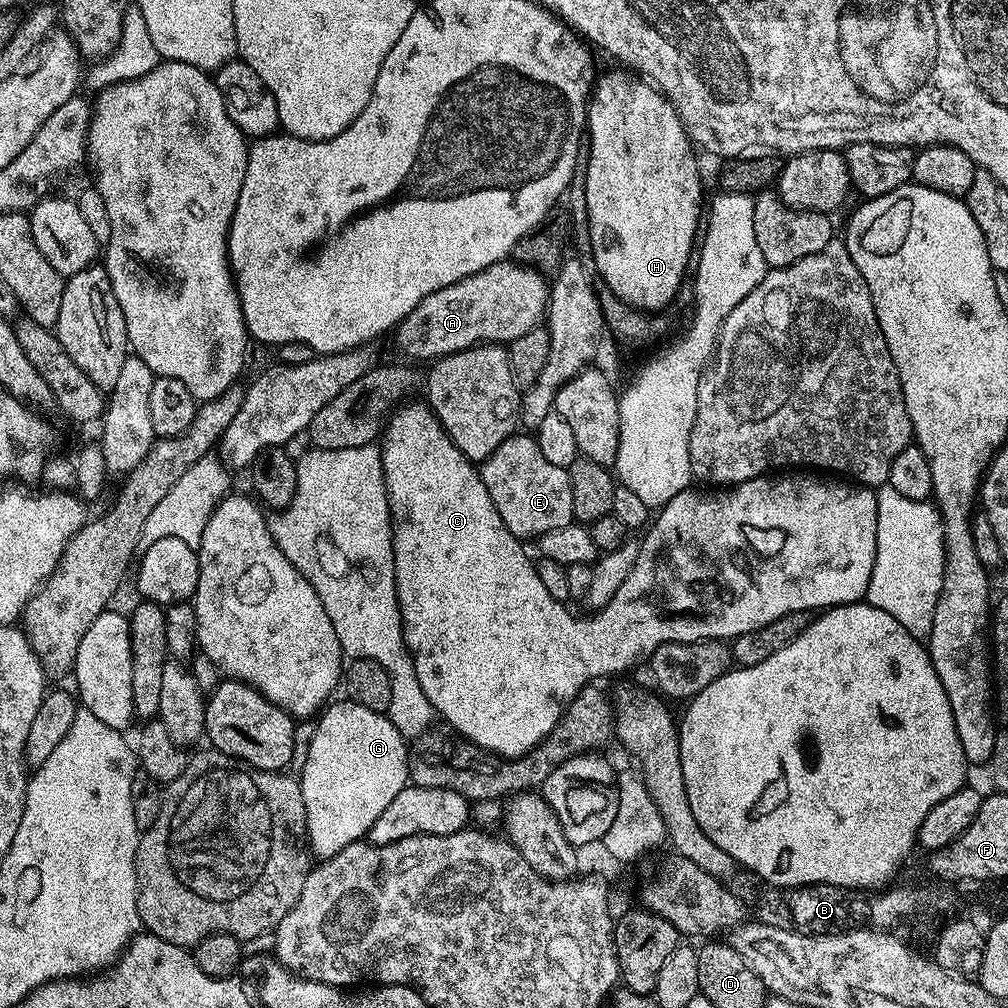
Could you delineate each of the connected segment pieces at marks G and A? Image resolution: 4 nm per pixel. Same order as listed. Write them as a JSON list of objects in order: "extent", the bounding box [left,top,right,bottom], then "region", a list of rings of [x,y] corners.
[{"extent":[299,702,409,858],"region":[[[332,702],[323,709],[316,725],[316,733],[310,743],[306,766],[299,773],[302,802],[306,802],[306,822],[308,823],[308,846],[311,855],[327,858],[338,854],[348,844],[363,841],[370,826],[378,822],[378,814],[398,798],[398,794],[409,783],[409,745],[403,734],[396,729],[383,712],[366,710],[366,706],[343,702]]]},{"extent":[394,259,549,362],"region":[[[511,259],[501,260],[499,264],[491,264],[478,274],[462,278],[422,298],[422,302],[418,302],[418,306],[414,306],[414,310],[410,310],[410,314],[396,325],[394,329],[396,344],[410,359],[428,360],[427,362],[467,348],[474,348],[481,342],[507,346],[514,338],[522,338],[522,334],[541,327],[548,311],[549,291],[549,281],[536,269],[515,263]]]}]

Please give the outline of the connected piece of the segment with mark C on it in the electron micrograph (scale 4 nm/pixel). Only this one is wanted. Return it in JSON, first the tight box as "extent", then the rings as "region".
{"extent":[382,403,878,758],"region":[[[427,403],[412,404],[409,408],[400,406],[389,415],[386,421],[386,427],[382,433],[382,470],[384,471],[384,481],[386,482],[386,490],[388,491],[388,505],[392,511],[392,545],[394,546],[394,574],[396,575],[396,597],[398,598],[398,606],[400,607],[400,617],[402,618],[402,626],[404,627],[404,641],[408,647],[408,651],[412,653],[414,658],[414,671],[418,674],[418,682],[422,686],[422,694],[426,694],[426,698],[430,698],[435,715],[445,720],[447,727],[451,729],[457,737],[469,740],[471,744],[484,749],[485,752],[492,753],[493,756],[501,758],[515,758],[525,756],[531,748],[536,748],[543,740],[548,737],[554,730],[556,723],[562,718],[562,714],[567,710],[568,703],[578,695],[587,684],[599,681],[599,676],[616,676],[619,672],[624,672],[627,668],[635,666],[639,660],[647,661],[651,657],[654,650],[658,650],[658,646],[669,644],[670,642],[678,642],[679,644],[689,644],[690,642],[698,642],[699,640],[719,640],[721,642],[731,641],[733,638],[746,634],[750,630],[758,630],[762,626],[766,626],[770,622],[774,622],[774,618],[782,618],[782,614],[790,614],[791,612],[807,612],[811,613],[812,608],[815,610],[827,610],[836,607],[838,604],[854,604],[863,601],[868,594],[868,583],[872,577],[874,570],[874,558],[876,557],[876,535],[878,534],[878,502],[876,501],[876,492],[871,487],[857,484],[855,482],[840,482],[844,484],[831,484],[828,480],[819,480],[816,474],[765,474],[756,476],[753,480],[747,480],[741,484],[734,484],[725,487],[723,490],[704,490],[708,492],[695,492],[695,487],[689,486],[686,491],[680,492],[674,498],[670,498],[670,502],[666,502],[663,508],[659,509],[660,516],[651,521],[650,527],[643,533],[642,547],[638,554],[637,564],[630,571],[629,577],[626,578],[618,592],[611,598],[608,605],[604,608],[593,611],[588,616],[575,616],[567,607],[565,601],[550,598],[550,593],[546,591],[546,586],[542,586],[542,582],[538,579],[536,566],[533,557],[528,557],[524,553],[521,541],[514,535],[510,534],[510,530],[506,526],[506,522],[502,522],[502,518],[498,514],[498,510],[494,510],[494,502],[490,502],[490,494],[486,490],[486,486],[480,477],[480,469],[473,461],[464,457],[462,450],[458,450],[458,446],[454,446],[454,442],[446,434],[446,430],[440,425],[439,418],[432,413]]]}

